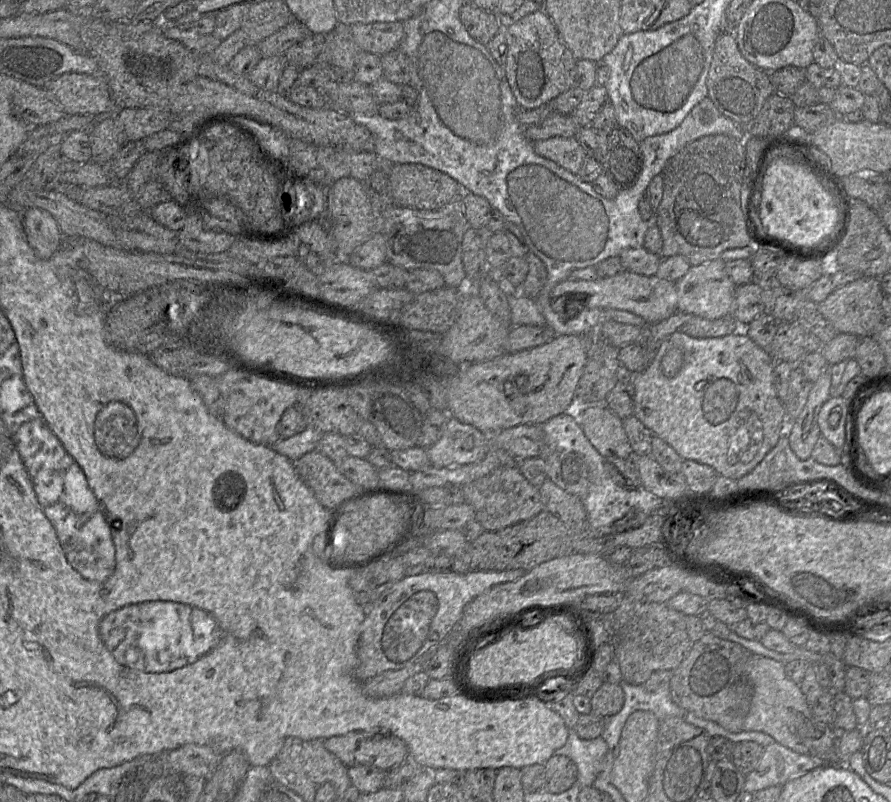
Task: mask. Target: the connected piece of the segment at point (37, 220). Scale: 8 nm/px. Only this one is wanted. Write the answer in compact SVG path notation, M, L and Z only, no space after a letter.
M30 207L20 213L27 241L38 258L50 259L63 243L63 235L54 217L47 211Z

